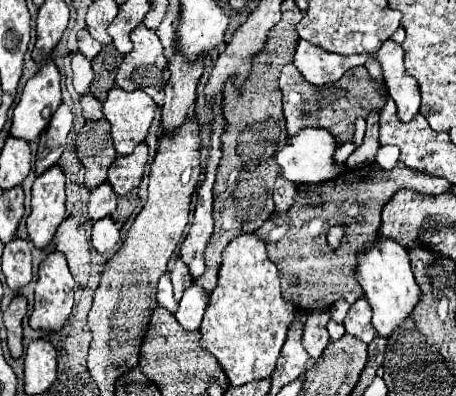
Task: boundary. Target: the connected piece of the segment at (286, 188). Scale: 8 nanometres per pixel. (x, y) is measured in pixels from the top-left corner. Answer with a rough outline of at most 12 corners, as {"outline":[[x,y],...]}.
{"outline":[[281,174],[275,180],[275,210],[293,204],[297,186]]}

